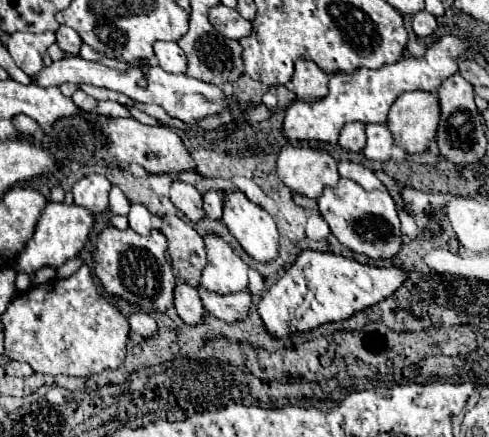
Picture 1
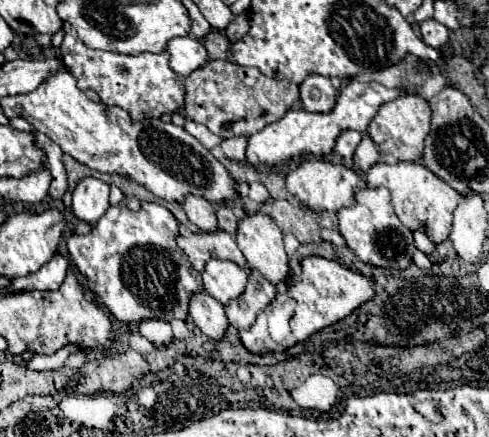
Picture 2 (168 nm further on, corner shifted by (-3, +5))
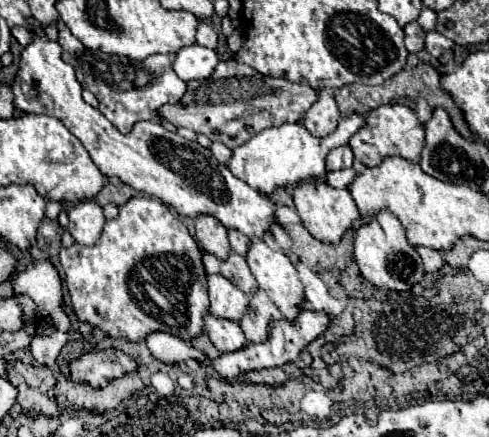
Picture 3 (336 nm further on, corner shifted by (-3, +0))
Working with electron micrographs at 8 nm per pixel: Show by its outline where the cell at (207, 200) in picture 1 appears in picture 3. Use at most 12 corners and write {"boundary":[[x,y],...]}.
{"boundary":[[228,231],[232,251],[246,257],[250,239],[240,231]]}

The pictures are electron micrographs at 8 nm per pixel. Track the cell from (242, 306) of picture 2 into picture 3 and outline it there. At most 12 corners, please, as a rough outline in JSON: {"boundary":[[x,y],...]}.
{"boundary":[[258,289],[240,327],[250,343],[268,339],[270,323],[282,319]]}

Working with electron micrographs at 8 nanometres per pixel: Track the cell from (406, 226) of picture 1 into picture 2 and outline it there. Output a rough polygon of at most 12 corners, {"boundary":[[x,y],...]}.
{"boundary":[[422,230],[414,232],[416,248],[426,256],[432,254],[434,244]]}

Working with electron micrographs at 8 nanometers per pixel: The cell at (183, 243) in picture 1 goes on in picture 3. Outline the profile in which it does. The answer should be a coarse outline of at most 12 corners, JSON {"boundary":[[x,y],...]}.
{"boundary":[[204,253],[208,273],[224,275],[252,297],[258,291],[246,259],[230,253],[228,261]]}

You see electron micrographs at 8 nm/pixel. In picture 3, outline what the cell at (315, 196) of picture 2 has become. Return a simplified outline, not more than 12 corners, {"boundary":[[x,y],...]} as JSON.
{"boundary":[[300,183],[294,205],[308,233],[338,243],[360,217],[348,189]]}

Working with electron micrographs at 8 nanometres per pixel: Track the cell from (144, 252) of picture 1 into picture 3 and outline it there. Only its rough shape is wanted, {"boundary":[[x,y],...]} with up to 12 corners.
{"boundary":[[134,197],[60,249],[72,311],[112,339],[204,333],[202,249]]}

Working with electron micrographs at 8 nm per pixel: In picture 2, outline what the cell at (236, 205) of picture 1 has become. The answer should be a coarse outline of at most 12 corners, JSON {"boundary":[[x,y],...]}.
{"boundary":[[246,214],[236,240],[250,268],[272,284],[290,268],[270,216]]}

